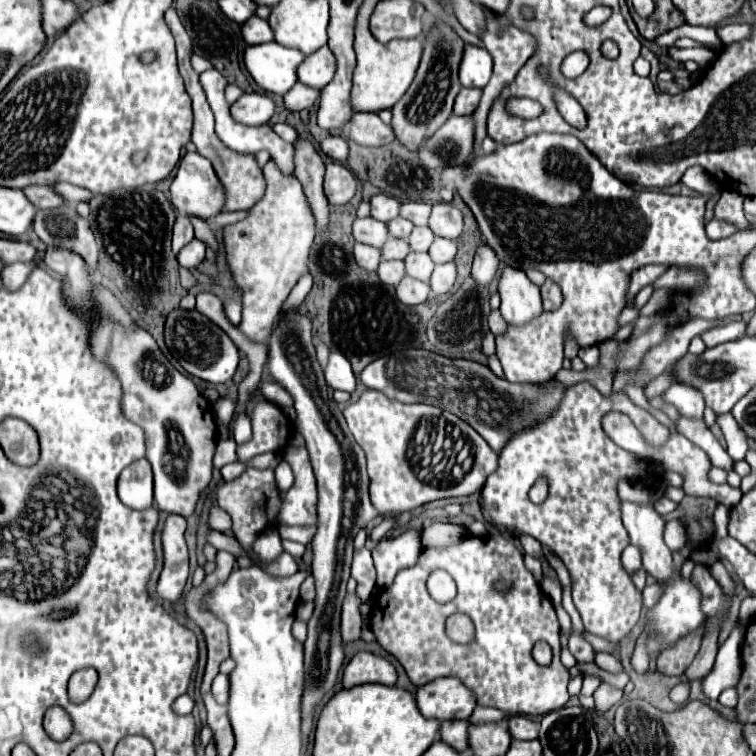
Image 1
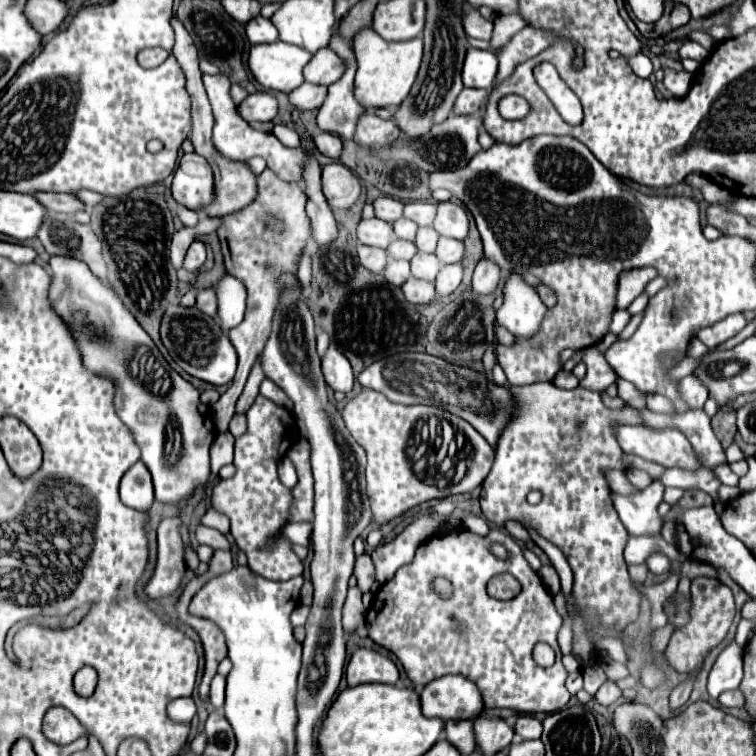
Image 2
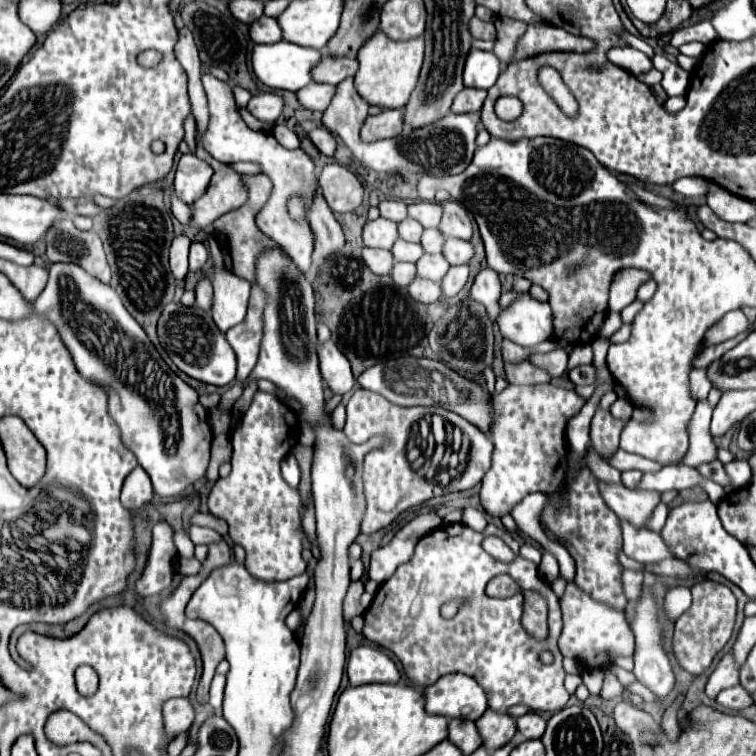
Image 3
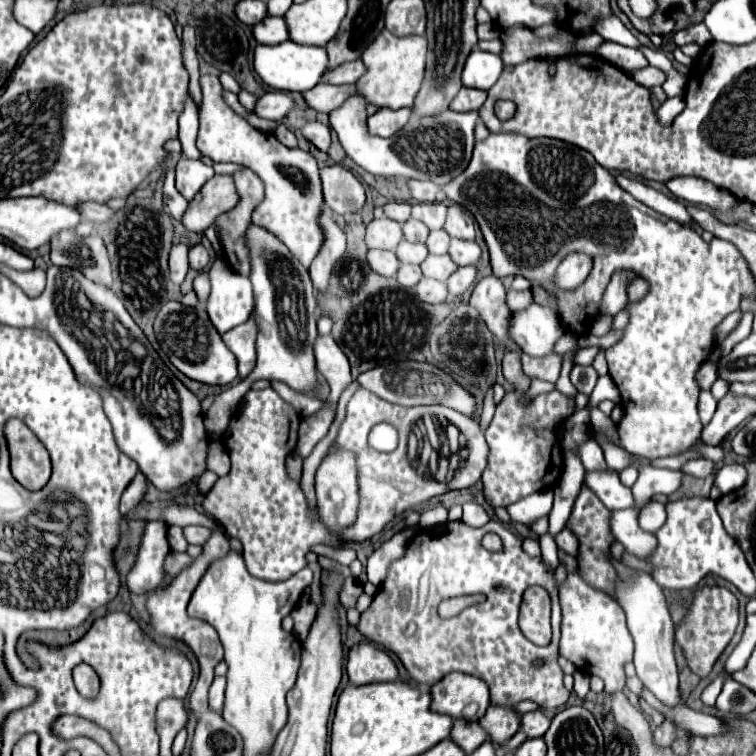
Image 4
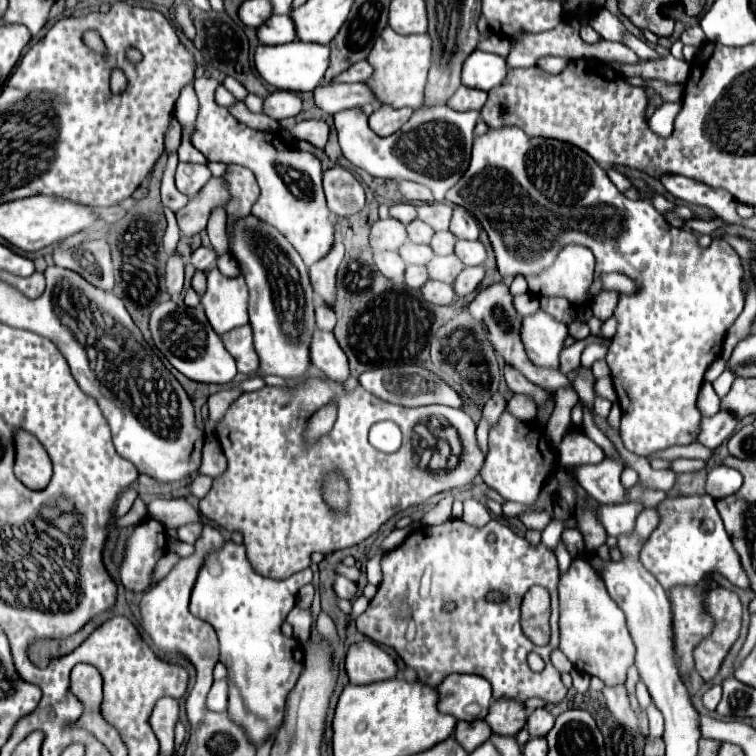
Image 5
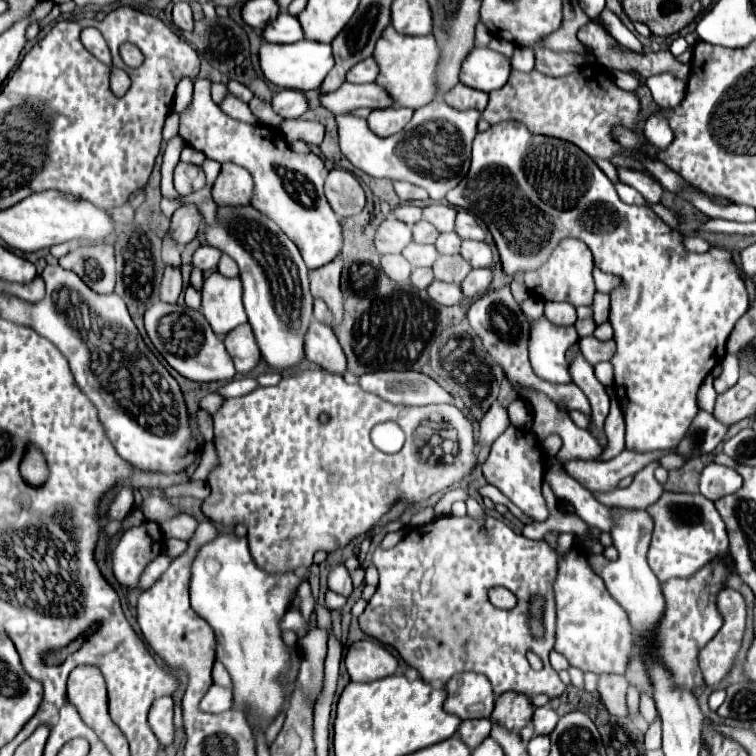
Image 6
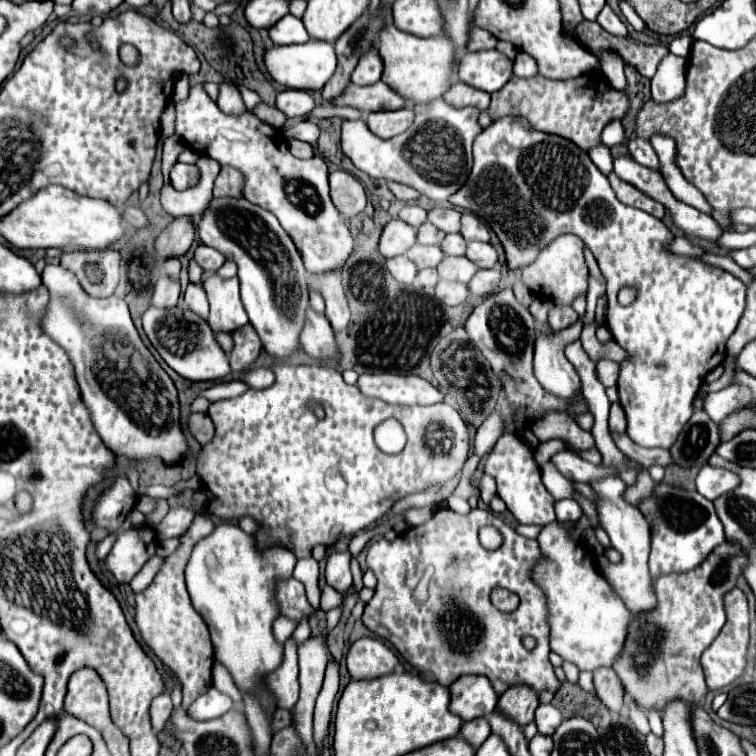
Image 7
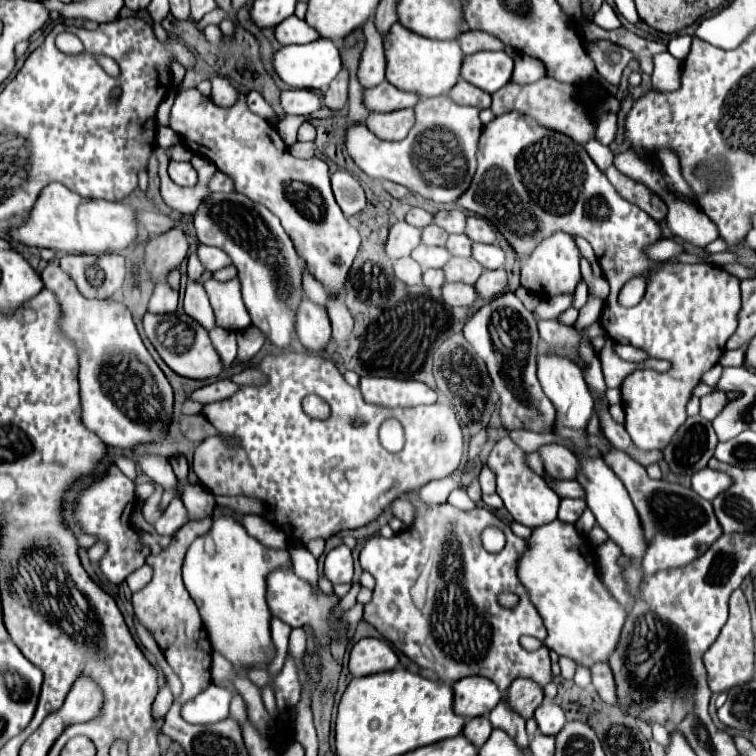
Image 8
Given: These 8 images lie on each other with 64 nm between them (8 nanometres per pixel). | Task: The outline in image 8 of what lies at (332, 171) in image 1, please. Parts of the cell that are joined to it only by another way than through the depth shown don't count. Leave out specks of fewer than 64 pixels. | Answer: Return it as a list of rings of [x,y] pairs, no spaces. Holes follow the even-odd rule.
[[[338,170],[330,176],[330,180],[332,180],[334,198],[336,198],[336,202],[342,208],[346,218],[364,210],[366,194],[364,194],[360,182],[354,176],[350,176],[346,170]]]

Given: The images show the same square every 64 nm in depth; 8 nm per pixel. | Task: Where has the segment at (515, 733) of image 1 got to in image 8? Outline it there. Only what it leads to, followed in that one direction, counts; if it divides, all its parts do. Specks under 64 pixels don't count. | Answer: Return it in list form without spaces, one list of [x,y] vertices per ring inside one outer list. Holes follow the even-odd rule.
[[[544,702],[536,708],[536,714],[534,714],[536,722],[538,722],[538,730],[542,734],[548,734],[548,736],[556,736],[556,732],[560,732],[560,728],[564,726],[566,722],[566,716],[562,712],[562,708],[554,702]]]

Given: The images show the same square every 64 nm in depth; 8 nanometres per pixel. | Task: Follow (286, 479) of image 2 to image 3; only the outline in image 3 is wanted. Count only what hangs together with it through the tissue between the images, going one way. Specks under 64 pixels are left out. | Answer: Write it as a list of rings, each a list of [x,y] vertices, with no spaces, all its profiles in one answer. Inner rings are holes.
[[[288,454],[284,460],[282,460],[282,476],[284,480],[288,480],[288,484],[292,484],[294,488],[298,486],[300,482],[300,468],[296,464],[296,458],[292,454]]]

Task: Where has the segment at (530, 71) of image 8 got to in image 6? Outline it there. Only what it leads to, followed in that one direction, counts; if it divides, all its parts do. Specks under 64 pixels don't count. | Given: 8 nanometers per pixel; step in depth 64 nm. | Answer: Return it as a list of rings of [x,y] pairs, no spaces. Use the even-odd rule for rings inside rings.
[[[516,46],[510,62],[512,62],[514,70],[520,70],[520,72],[528,70],[530,72],[534,68],[534,50],[528,46]]]

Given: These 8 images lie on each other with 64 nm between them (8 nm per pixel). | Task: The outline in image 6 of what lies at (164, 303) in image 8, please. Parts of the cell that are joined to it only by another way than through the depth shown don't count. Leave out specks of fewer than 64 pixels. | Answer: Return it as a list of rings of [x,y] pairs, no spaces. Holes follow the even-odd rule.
[[[166,266],[162,284],[160,284],[160,300],[174,304],[182,292],[182,274],[178,266]]]

